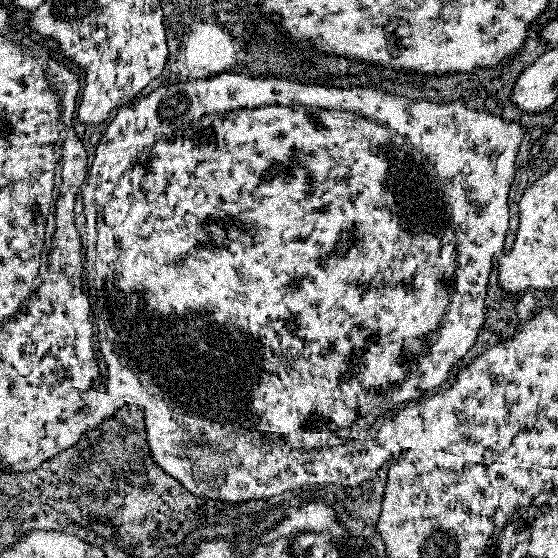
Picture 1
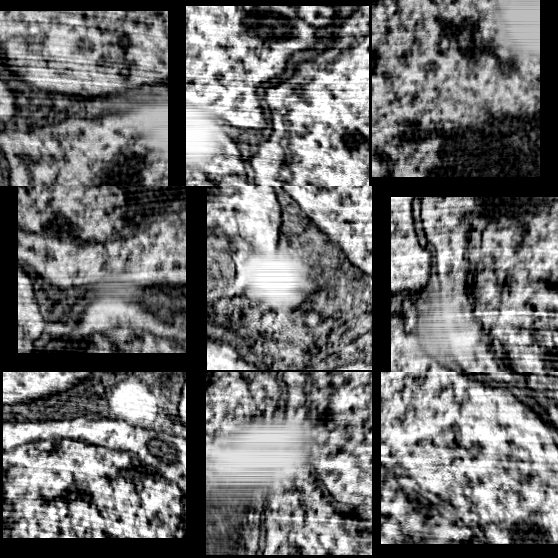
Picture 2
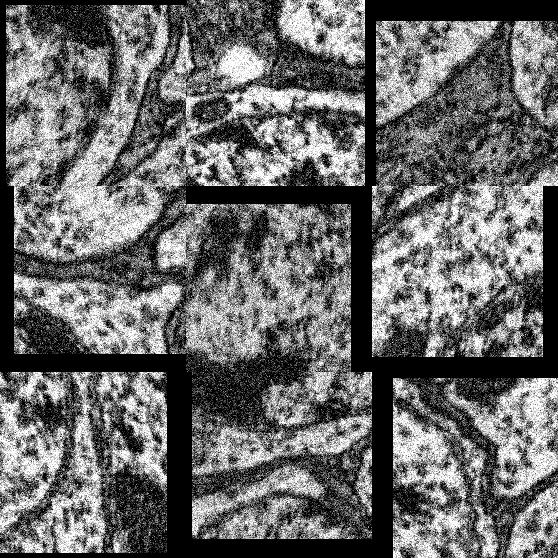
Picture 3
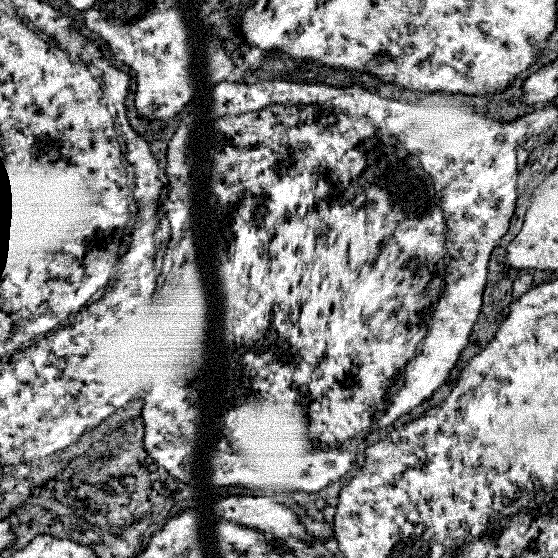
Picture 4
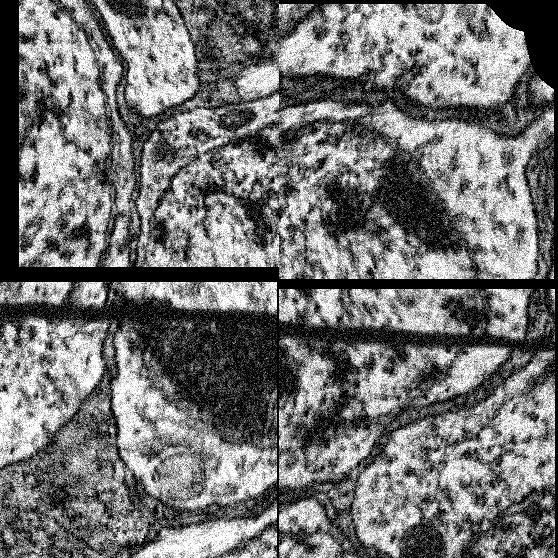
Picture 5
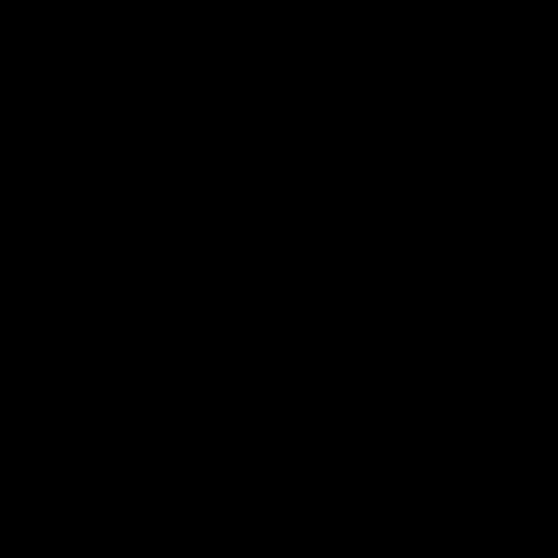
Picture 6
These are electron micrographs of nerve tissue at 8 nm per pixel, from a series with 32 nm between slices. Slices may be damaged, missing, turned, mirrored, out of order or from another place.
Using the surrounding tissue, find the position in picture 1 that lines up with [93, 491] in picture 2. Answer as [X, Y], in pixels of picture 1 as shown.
[263, 167]

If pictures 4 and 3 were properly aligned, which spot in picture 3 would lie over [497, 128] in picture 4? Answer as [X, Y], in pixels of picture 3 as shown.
[139, 299]

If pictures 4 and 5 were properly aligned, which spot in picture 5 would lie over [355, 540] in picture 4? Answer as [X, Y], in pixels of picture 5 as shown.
[369, 526]

